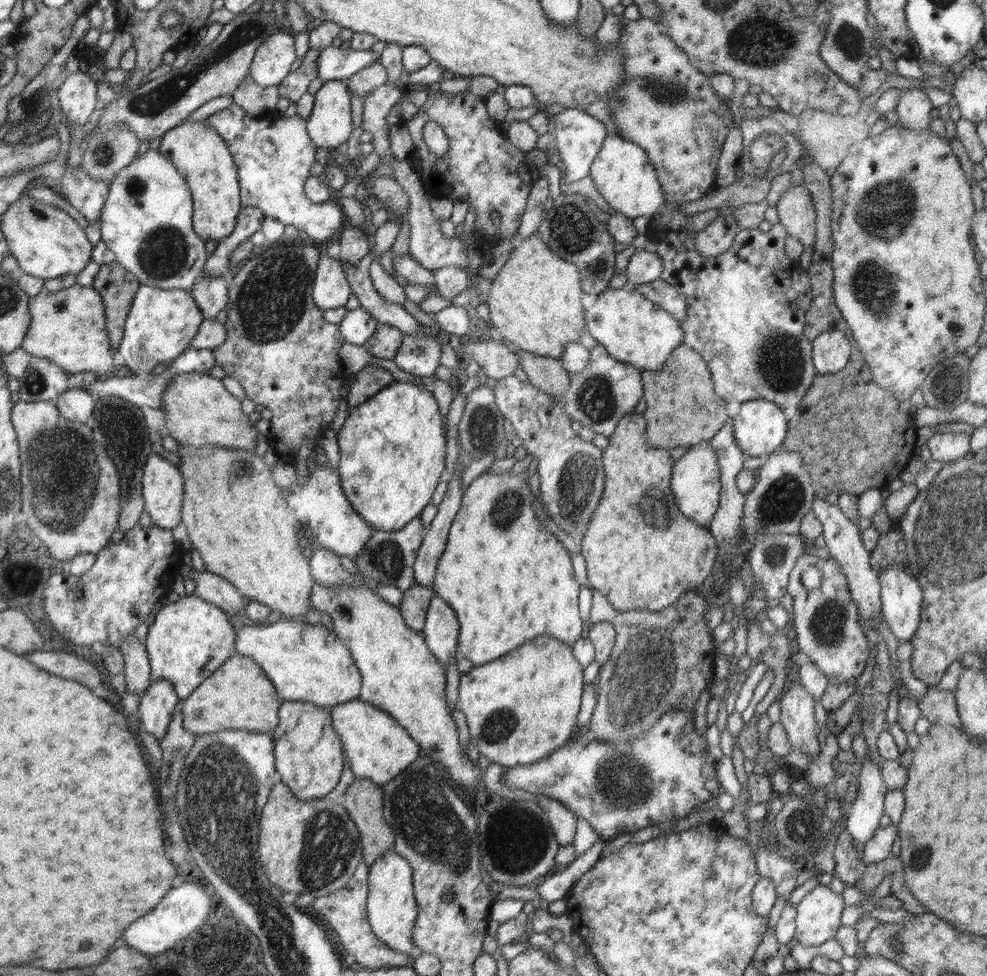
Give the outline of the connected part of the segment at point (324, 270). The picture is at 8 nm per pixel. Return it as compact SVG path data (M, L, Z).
M328 255L319 258L313 284L313 301L320 310L344 306L348 302L351 286L343 265Z

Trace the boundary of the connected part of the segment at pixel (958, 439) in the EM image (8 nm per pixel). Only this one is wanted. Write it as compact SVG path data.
M936 432L930 436L926 446L931 452L931 460L949 462L963 458L970 452L971 435L960 432Z

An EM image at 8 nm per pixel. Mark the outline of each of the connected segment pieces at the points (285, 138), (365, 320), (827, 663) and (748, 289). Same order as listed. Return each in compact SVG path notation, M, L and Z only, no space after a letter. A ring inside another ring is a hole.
M230 104L205 122L224 140L237 168L242 207L258 208L264 217L304 230L309 242L334 241L348 218L336 201L314 203L304 192L310 167L316 162L317 147L310 139L307 120L299 115L290 118L250 118L240 106Z
M357 307L354 310L348 309L338 325L345 342L364 347L379 324L362 307Z
M804 554L790 574L787 593L794 602L794 623L796 642L799 652L804 652L811 662L822 670L829 684L854 684L856 679L864 672L866 660L871 649L868 639L862 633L859 624L857 605L851 599L848 580L842 566L834 558L820 559L818 556ZM808 566L818 566L822 571L822 584L818 590L806 590L802 584L802 573Z
M664 203L658 216L649 218L646 235L657 244L655 253L663 262L659 278L686 298L686 316L679 322L682 344L698 352L706 361L715 393L726 402L764 399L781 409L798 407L818 374L813 365L813 345L803 334L805 316L813 296L807 271L800 267L798 260L788 258L785 253L785 240L789 237L786 229L780 223L772 225L766 232L758 228L742 228L726 252L705 257L695 247L691 218L682 216L678 208Z

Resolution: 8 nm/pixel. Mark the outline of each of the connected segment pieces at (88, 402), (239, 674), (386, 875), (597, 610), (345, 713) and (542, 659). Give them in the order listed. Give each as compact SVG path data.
M66 389L54 404L59 413L74 422L86 422L94 412L95 401L92 395L82 389Z
M234 653L183 700L183 727L194 736L221 730L243 730L272 737L279 723L281 701L263 668L250 657Z
M388 849L369 867L368 884L366 908L373 933L392 950L416 956L419 951L412 940L412 929L417 917L417 902L410 863L394 849Z
M594 589L594 606L592 606L592 618L590 618L590 623L595 624L596 620L606 620L610 622L615 629L615 645L612 649L612 654L610 654L608 662L605 662L601 667L599 667L599 678L598 685L594 686L595 694L597 697L597 703L586 730L593 730L595 732L594 738L599 741L604 741L607 743L618 743L618 742L629 742L631 738L638 736L641 732L648 730L657 720L664 714L664 712L674 709L684 709L691 715L694 714L695 707L698 698L702 692L707 688L710 690L709 686L713 681L716 681L715 674L713 673L713 662L716 655L714 642L712 636L710 635L710 630L704 620L704 613L708 612L709 605L706 603L706 598L700 596L695 590L686 592L678 597L678 600L674 604L664 608L663 610L648 612L648 610L630 610L630 612L618 612L611 605L610 601L604 595L600 594L598 590Z
M359 698L330 708L333 727L341 738L343 756L356 779L365 778L382 787L408 768L421 754L419 744L386 711Z
M538 635L503 657L474 665L469 672L463 673L459 680L457 707L464 713L471 740L479 754L504 768L527 765L544 758L570 740L572 728L577 724L584 686L583 668L571 647L557 638Z

